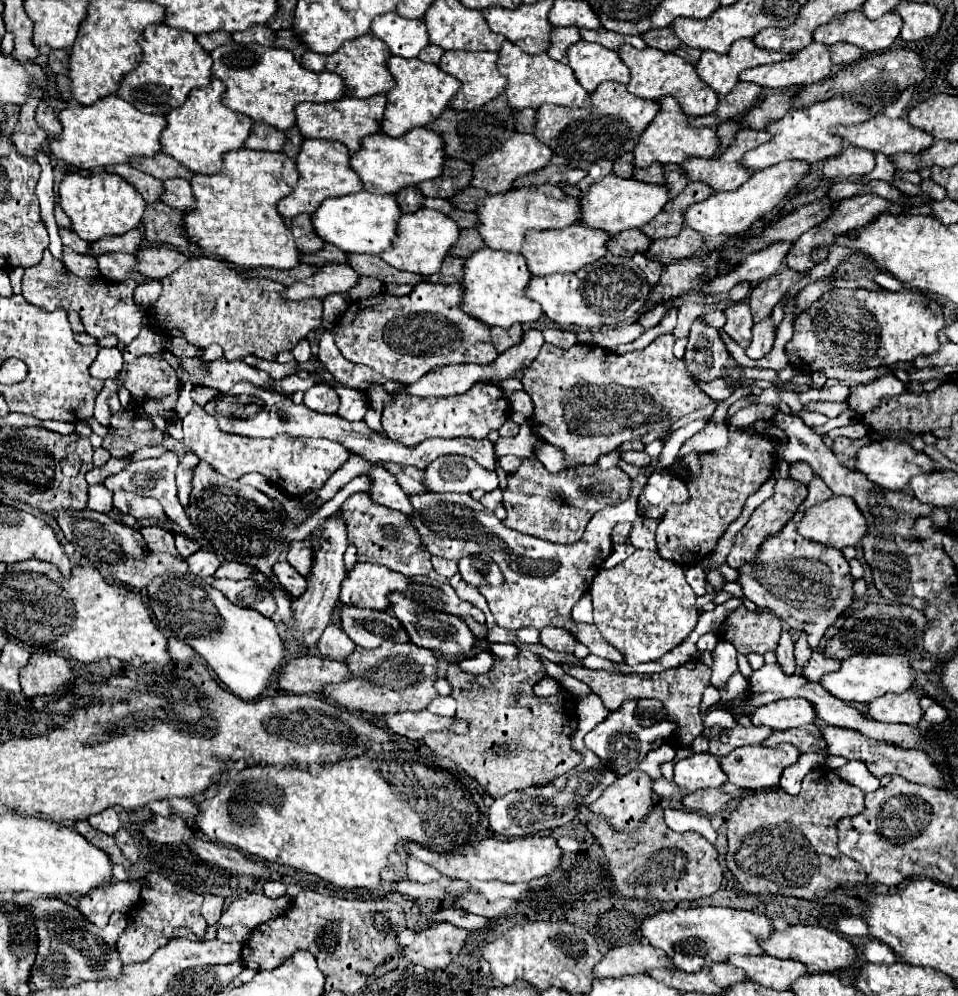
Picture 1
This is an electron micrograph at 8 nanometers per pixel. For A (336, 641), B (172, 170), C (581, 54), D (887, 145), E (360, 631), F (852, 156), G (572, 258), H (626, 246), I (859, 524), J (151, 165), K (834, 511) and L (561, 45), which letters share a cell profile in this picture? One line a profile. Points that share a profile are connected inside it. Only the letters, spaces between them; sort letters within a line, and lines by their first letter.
A
B J
C
D
E
F
G
H
I K
L

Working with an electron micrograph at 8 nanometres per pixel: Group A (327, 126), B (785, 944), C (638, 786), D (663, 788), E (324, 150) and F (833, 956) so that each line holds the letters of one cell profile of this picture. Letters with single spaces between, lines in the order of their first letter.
A
B F
C
D
E

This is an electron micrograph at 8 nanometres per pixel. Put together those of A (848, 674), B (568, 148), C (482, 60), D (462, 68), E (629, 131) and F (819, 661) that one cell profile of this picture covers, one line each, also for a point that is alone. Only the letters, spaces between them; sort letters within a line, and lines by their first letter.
A
B E
C D
F

